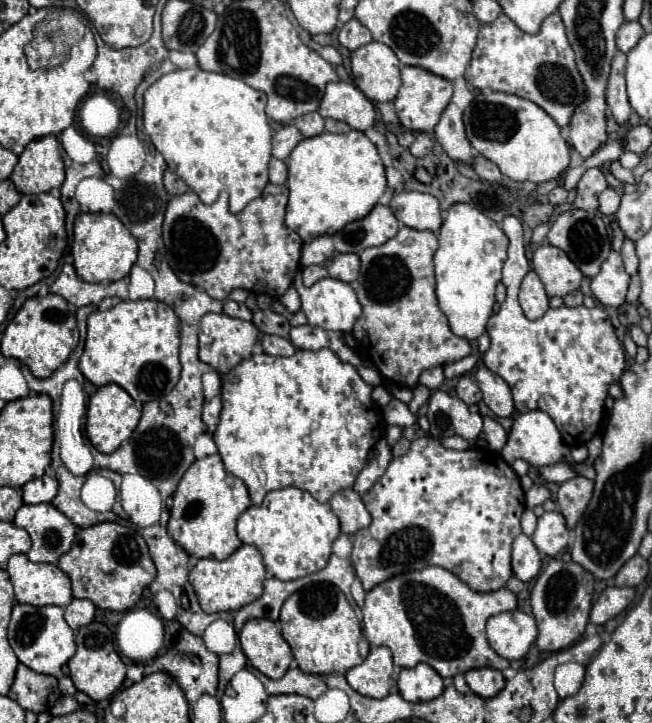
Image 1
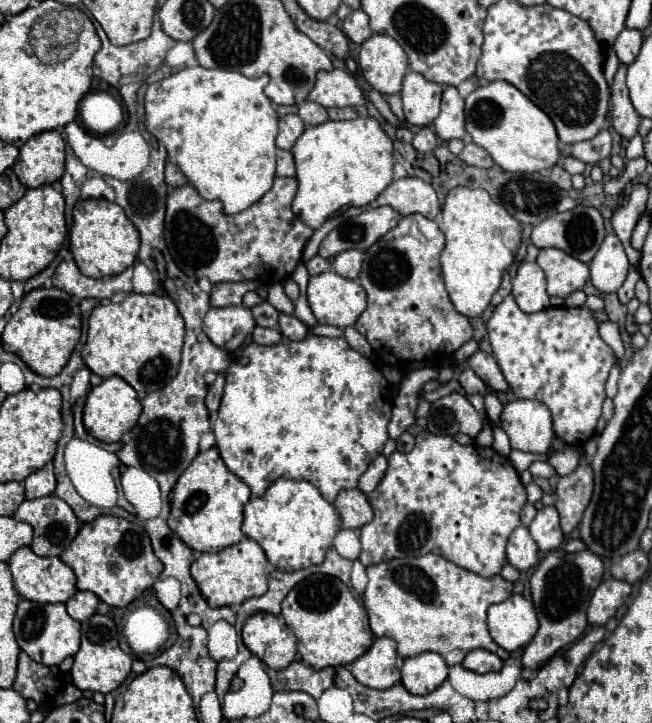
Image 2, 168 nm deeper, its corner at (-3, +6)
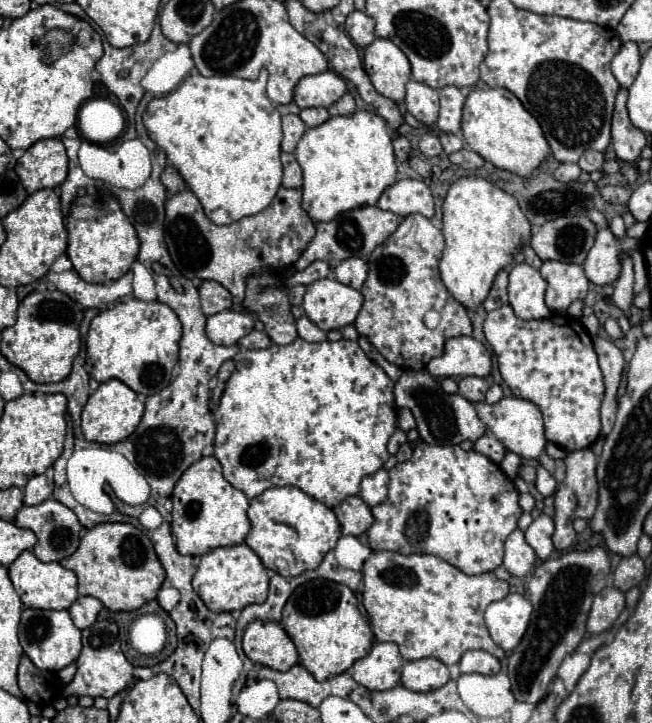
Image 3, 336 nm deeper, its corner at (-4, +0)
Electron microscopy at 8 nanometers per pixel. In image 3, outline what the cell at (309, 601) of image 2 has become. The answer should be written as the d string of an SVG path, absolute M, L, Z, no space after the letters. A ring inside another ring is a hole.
M307 581L299 585L283 607L281 625L297 647L299 663L317 681L325 681L347 671L373 647L371 625L357 609L355 593L347 585L333 581Z

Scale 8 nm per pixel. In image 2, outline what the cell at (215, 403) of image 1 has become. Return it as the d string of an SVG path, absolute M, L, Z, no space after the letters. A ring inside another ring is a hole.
M220 373L218 379L208 387L208 395L206 395L206 407L210 413L216 413L222 401L222 393L224 393L224 375Z

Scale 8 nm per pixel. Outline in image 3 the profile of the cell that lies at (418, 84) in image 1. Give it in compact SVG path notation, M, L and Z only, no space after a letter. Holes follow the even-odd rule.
M409 79L405 105L407 111L413 113L419 121L423 121L425 125L435 125L439 115L439 91L425 83Z

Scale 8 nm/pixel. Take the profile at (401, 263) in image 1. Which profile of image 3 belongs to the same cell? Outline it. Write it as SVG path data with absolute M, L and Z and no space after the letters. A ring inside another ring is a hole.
M407 215L397 231L385 243L377 245L369 257L369 277L361 287L365 303L355 319L355 327L359 335L365 335L389 363L405 371L425 369L433 357L443 353L447 339L471 335L467 309L453 299L439 277L443 247L443 233L427 217ZM431 309L441 315L437 329L427 329L423 325L423 315Z

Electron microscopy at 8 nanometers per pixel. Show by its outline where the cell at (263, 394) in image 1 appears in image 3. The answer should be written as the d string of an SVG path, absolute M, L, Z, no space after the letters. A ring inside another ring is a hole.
M295 339L289 345L271 345L269 349L251 349L245 353L245 357L241 361L237 361L237 367L233 371L233 375L229 377L229 381L225 383L225 391L221 395L219 401L219 409L215 409L215 421L217 421L217 435L215 435L215 457L219 459L221 467L223 467L223 477L237 487L239 491L243 491L249 499L261 495L265 489L269 487L277 487L277 485L293 485L299 487L301 491L305 491L307 495L311 495L313 499L321 501L327 507L335 507L339 505L343 499L357 495L359 493L359 483L365 475L371 475L375 471L379 471L385 461L389 459L389 451L387 451L387 441L393 435L393 431L397 429L397 407L395 407L395 397L393 397L393 379L387 377L387 373L375 365L359 347L357 341L349 341L349 339L341 339L341 341L321 341L321 343L309 343L303 339Z

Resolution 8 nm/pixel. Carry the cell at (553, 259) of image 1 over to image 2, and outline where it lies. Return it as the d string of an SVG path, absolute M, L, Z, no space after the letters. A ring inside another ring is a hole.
M548 247L540 249L538 265L546 273L548 295L568 297L572 291L582 289L588 279L588 265L570 257L568 253Z

